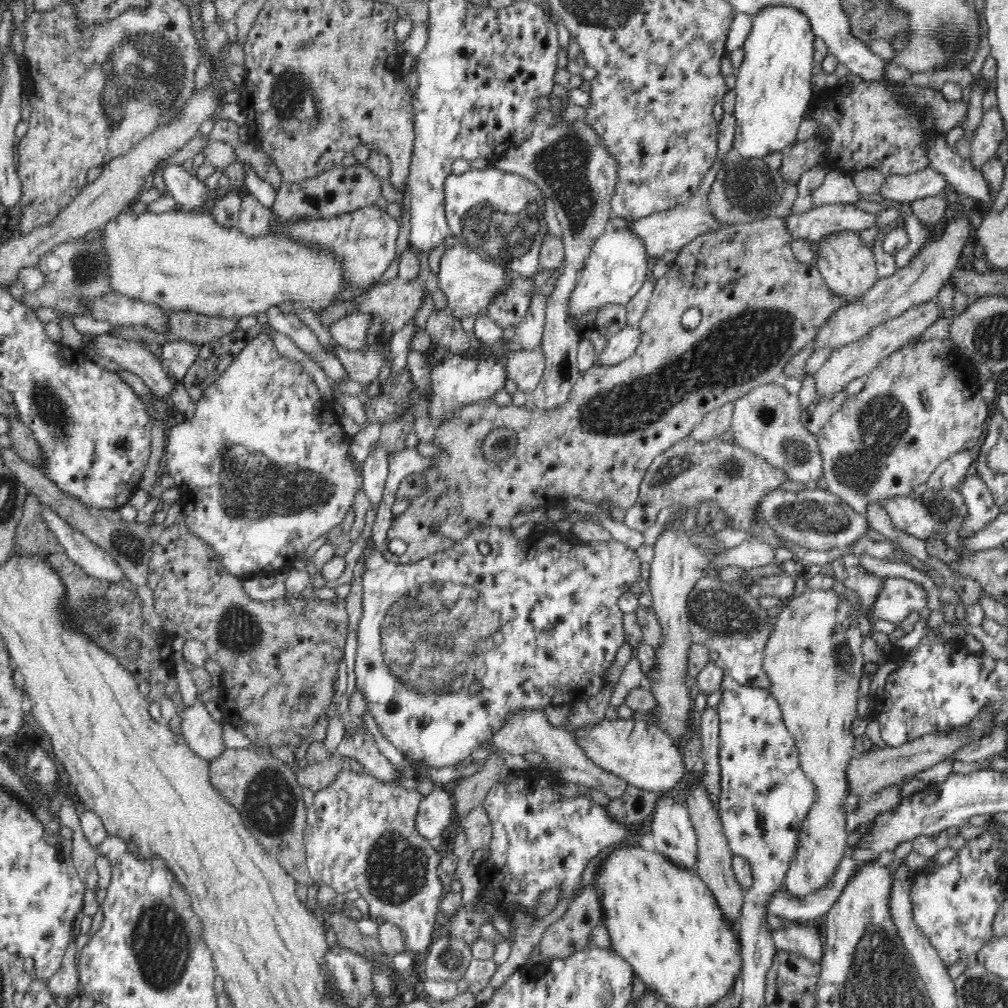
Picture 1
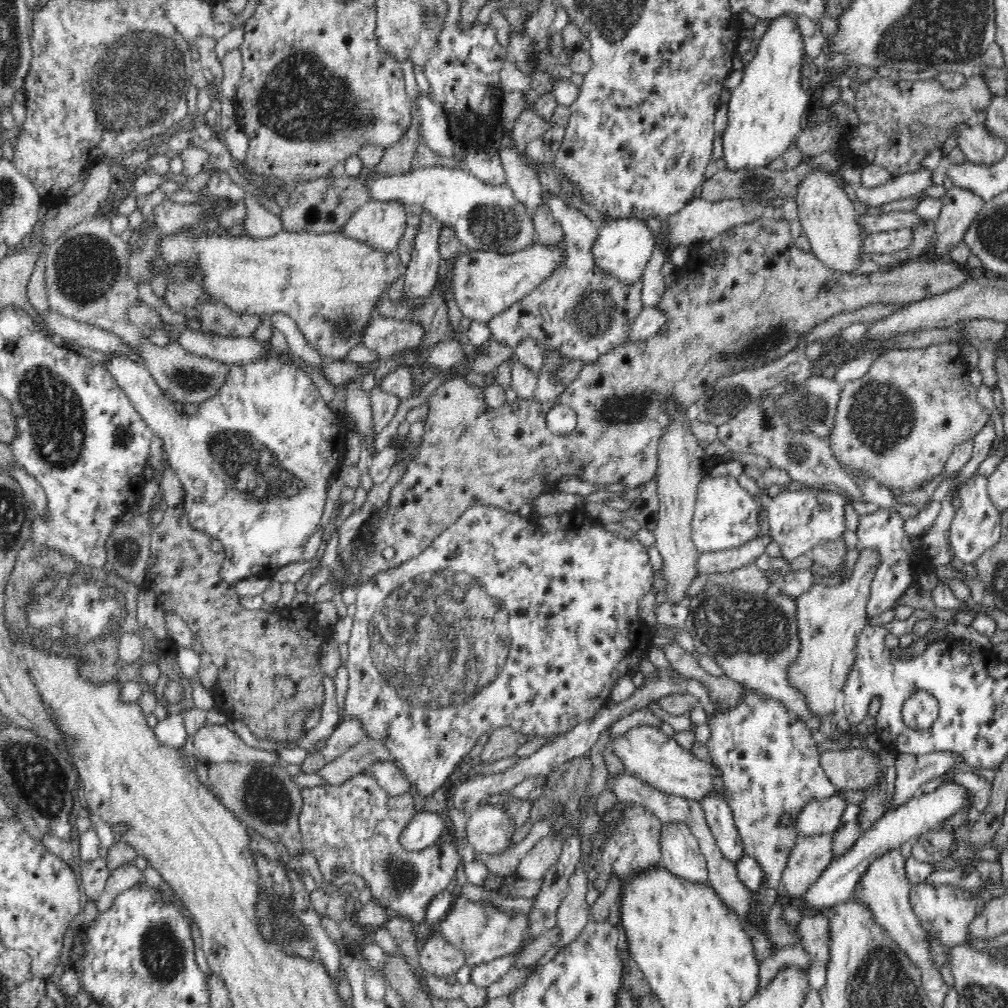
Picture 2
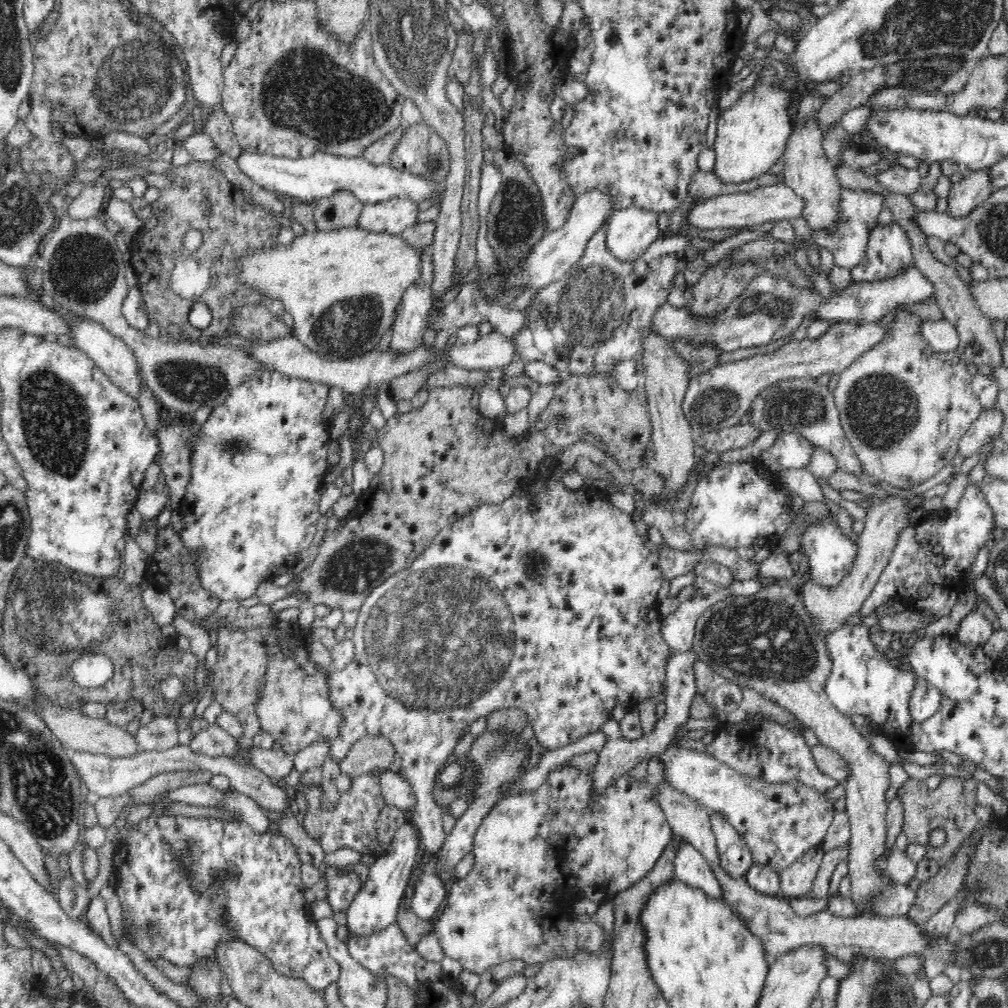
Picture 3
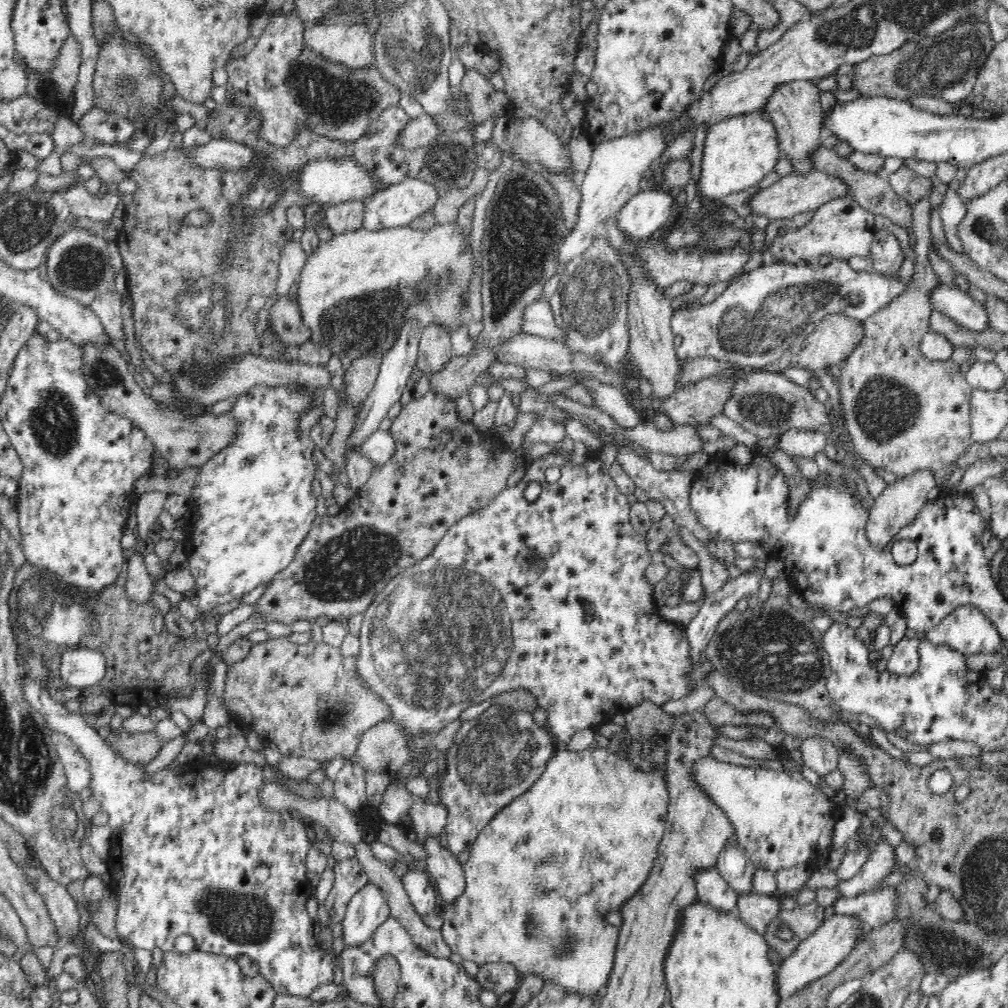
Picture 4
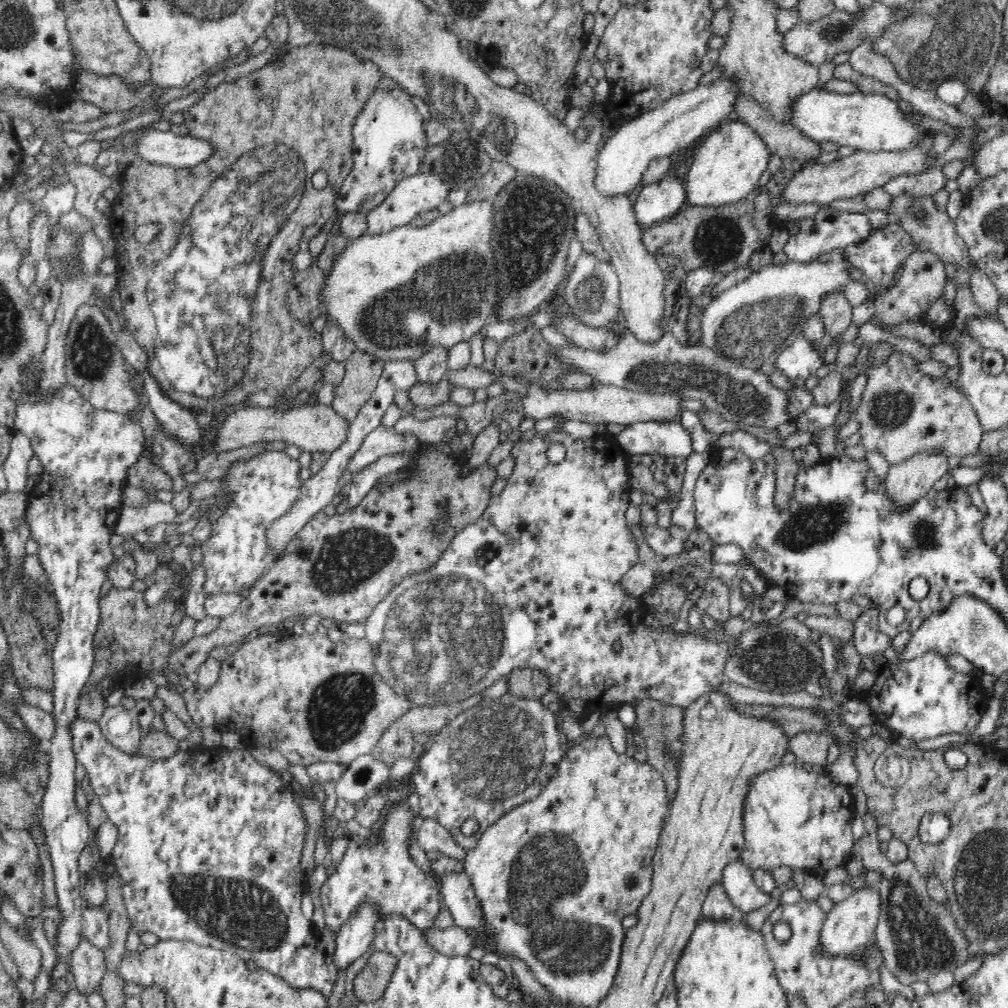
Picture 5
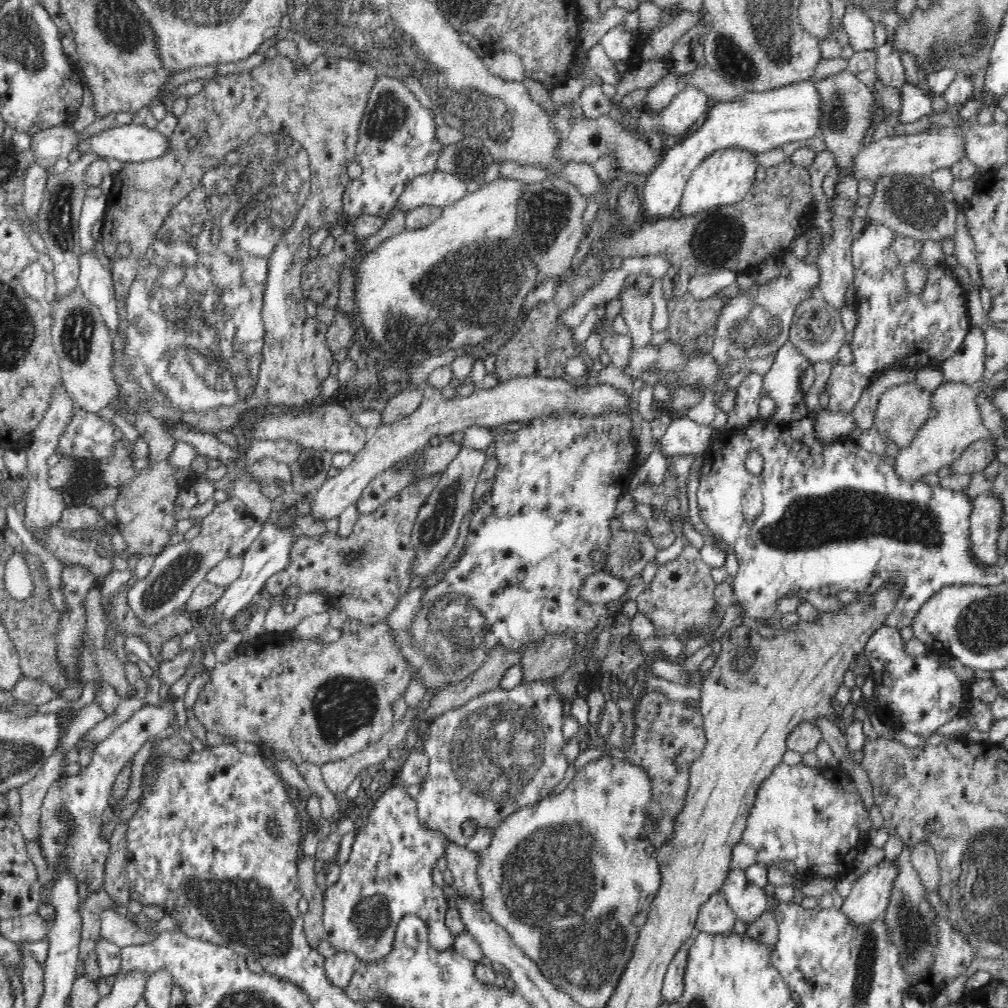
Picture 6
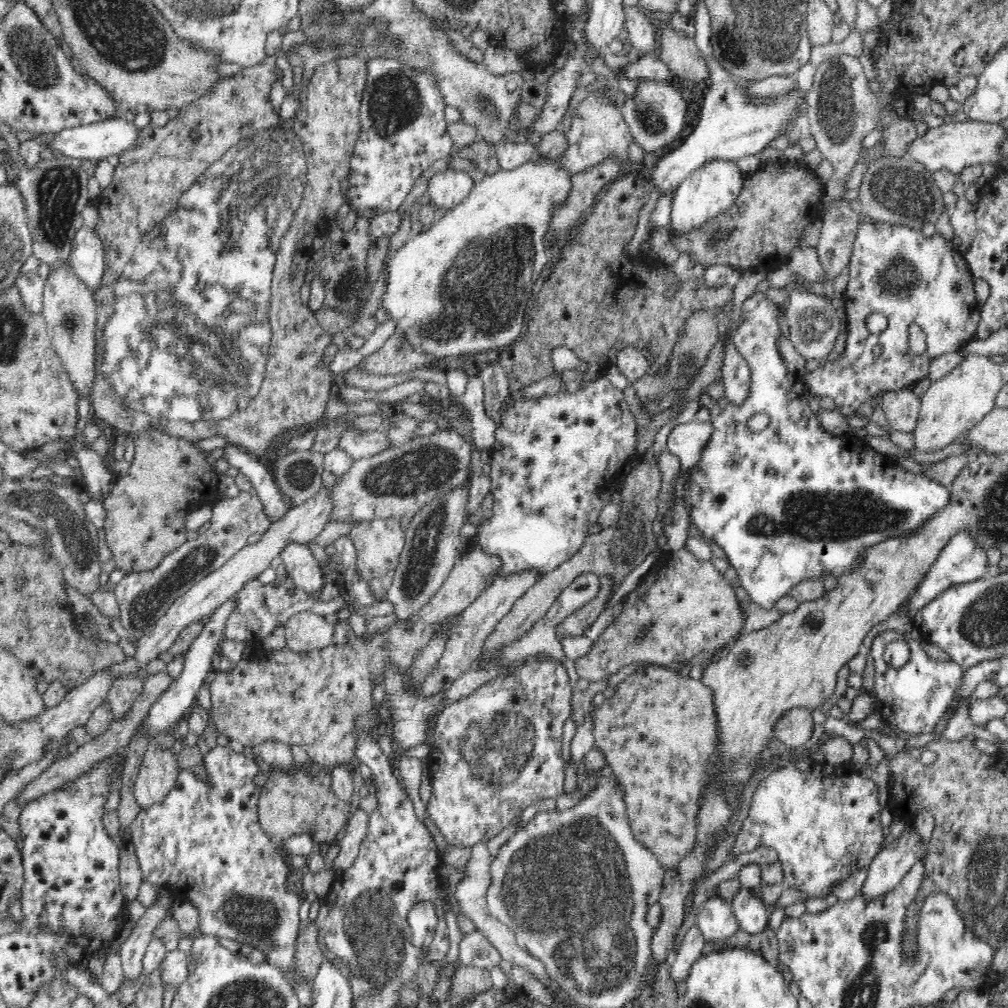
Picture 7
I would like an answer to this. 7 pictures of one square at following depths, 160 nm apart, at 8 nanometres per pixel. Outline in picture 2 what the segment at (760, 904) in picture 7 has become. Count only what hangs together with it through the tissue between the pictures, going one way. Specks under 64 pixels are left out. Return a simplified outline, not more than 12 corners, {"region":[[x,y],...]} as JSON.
{"region":[[710,793],[700,803],[722,854],[746,855],[726,799]]}

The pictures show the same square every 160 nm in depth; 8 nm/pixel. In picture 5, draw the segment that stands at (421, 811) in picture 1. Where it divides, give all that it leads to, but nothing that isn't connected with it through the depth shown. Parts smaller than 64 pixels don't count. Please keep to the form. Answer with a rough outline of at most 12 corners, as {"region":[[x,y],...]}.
{"region":[[364,903],[337,932],[333,963],[348,970],[373,943],[379,907]]}

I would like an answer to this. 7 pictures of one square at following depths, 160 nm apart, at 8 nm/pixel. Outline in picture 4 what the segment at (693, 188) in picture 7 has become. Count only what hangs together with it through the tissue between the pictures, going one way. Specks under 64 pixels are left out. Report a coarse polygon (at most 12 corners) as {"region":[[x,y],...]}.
{"region":[[764,110],[708,127],[697,189],[755,187],[783,156]]}

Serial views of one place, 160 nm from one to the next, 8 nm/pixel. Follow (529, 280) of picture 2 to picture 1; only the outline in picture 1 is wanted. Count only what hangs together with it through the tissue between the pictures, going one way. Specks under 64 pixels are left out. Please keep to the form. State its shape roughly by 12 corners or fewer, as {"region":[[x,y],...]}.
{"region":[[458,243],[436,274],[456,319],[484,314],[513,270]]}

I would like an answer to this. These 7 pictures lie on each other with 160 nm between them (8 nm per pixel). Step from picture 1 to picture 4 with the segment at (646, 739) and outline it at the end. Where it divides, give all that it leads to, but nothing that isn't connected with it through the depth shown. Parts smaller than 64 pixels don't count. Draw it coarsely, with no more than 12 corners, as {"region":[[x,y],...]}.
{"region":[[802,772],[689,773],[756,869],[826,860],[840,807]]}

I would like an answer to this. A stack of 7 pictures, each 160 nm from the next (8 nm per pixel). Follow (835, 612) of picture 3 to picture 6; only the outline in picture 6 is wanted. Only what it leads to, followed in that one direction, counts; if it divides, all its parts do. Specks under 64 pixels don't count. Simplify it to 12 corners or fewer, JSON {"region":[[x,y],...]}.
{"region":[[944,381],[894,473],[922,481],[992,439],[969,384]]}

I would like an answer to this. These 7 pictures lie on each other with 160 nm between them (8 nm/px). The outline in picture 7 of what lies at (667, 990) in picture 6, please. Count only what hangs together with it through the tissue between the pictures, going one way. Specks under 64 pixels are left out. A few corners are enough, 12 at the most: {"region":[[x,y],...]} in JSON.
{"region":[[695,925],[670,959],[670,977],[681,982],[702,956],[706,940]]}

